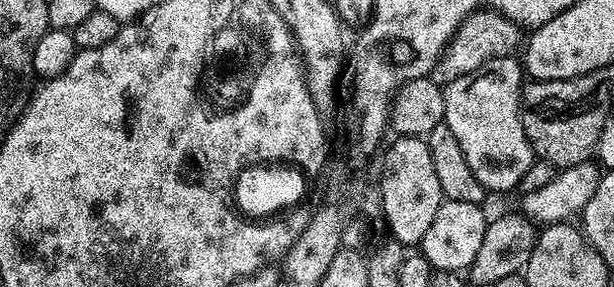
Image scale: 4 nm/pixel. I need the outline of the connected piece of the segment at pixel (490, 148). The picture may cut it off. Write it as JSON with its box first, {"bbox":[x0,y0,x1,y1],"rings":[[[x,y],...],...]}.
{"bbox":[444,56,536,193],"rings":[[[517,56],[501,57],[476,67],[468,75],[460,75],[444,87],[444,123],[460,142],[460,151],[472,167],[472,175],[480,179],[487,191],[502,193],[505,189],[517,190],[522,177],[536,159],[528,143],[522,122],[522,87],[524,65]]]}

